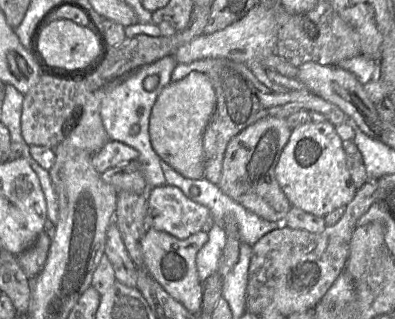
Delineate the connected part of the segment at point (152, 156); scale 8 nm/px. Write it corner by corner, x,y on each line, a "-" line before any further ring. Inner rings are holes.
168,55
155,62
143,65
120,79
114,79
104,86
105,95
100,107
102,123
109,139
122,142
137,150
137,159
143,168
143,175
146,181
144,192
147,194
155,187
166,184
160,165
161,158
151,145
149,119
156,99
163,88
171,82
171,74
177,64
175,57
-
148,76
158,76
159,78
157,86
152,91
146,91
143,87
144,79

